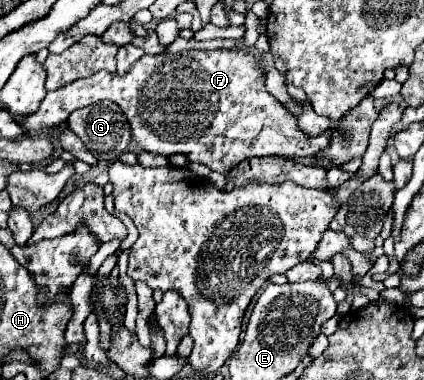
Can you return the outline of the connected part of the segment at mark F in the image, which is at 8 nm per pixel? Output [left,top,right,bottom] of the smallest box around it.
[16,48,334,172]

